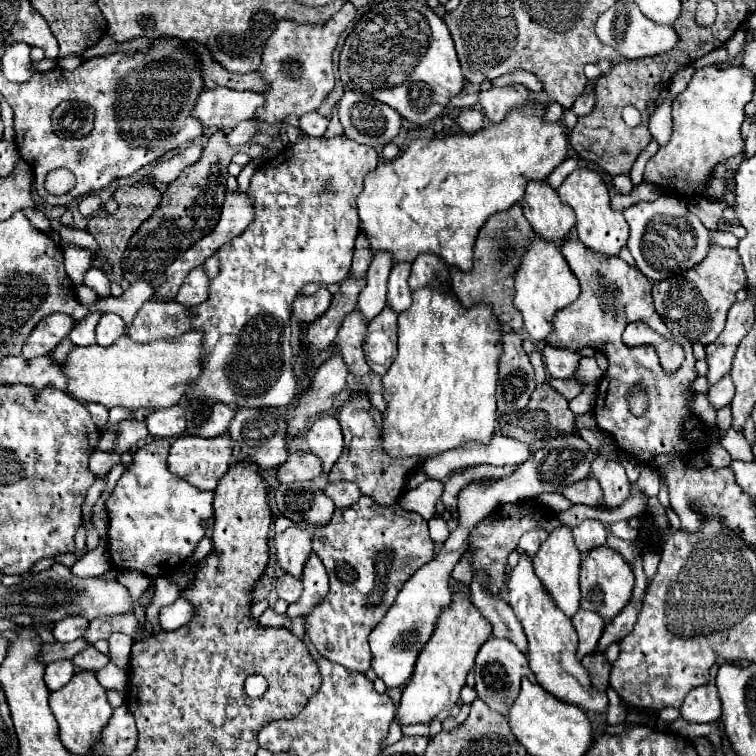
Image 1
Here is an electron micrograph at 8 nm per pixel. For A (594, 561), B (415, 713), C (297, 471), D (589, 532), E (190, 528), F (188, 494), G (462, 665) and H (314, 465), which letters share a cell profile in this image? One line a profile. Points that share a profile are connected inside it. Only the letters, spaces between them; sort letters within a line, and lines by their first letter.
A
B G
C H
D
E F

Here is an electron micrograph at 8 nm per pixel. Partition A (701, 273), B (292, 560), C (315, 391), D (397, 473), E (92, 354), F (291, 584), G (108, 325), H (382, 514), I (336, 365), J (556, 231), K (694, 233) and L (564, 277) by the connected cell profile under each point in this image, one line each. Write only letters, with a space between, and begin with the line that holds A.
A
B
C I
D
E
F
G
H
J
K
L

